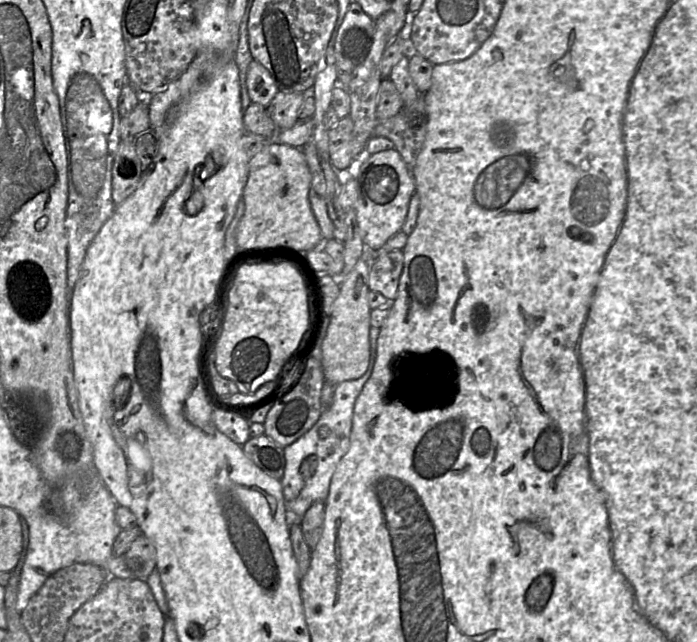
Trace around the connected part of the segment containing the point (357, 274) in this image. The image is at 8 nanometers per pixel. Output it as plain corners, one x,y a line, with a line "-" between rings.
365,253
346,278
334,278
340,292
332,305
325,336
322,340
321,364
325,382
336,385
343,381
356,380
366,372
370,359
370,307
367,296
371,258

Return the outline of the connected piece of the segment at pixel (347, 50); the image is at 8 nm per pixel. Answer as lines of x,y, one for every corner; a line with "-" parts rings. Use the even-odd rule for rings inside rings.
351,2
334,44
337,85
347,89
354,71
370,51
374,30
375,20
358,3

